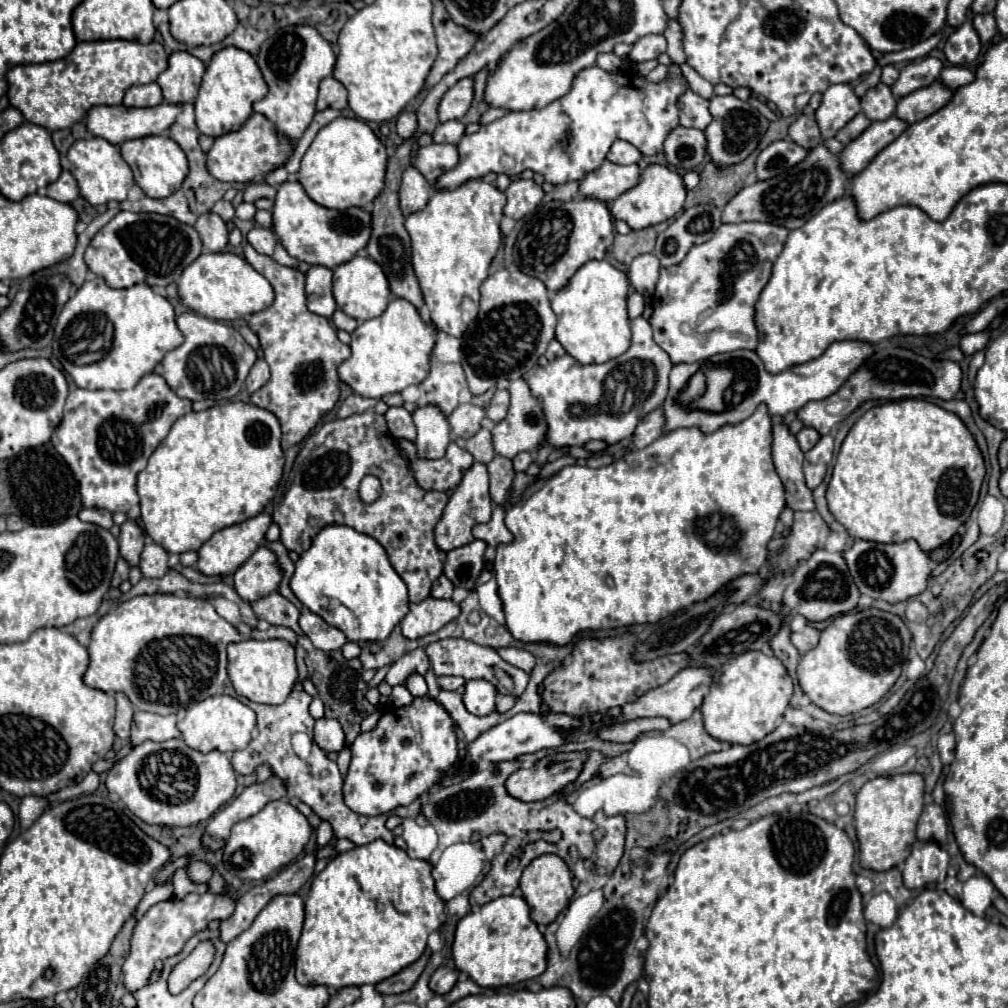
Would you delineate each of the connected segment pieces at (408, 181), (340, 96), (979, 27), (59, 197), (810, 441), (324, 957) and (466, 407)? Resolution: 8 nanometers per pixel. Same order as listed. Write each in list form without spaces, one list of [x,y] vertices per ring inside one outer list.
[[[409,166],[403,172],[403,182],[401,182],[401,190],[399,190],[403,214],[409,216],[417,210],[423,210],[429,196],[431,196],[431,184],[423,178],[423,174],[419,174],[419,170]]]
[[[327,76],[319,84],[319,98],[317,98],[317,110],[325,108],[337,108],[343,110],[347,106],[347,90],[345,86],[335,80],[333,76]]]
[[[993,14],[973,16],[973,26],[975,26],[975,30],[977,30],[977,34],[979,34],[983,44],[987,44],[997,34],[997,24],[995,24]]]
[[[63,170],[61,176],[47,186],[45,194],[47,194],[49,198],[57,200],[57,202],[73,202],[73,200],[77,198],[77,194],[79,194],[79,188],[77,188],[77,182],[75,182],[75,178],[71,176],[71,172]]]
[[[803,428],[799,434],[797,434],[797,442],[799,442],[799,448],[803,452],[811,450],[815,446],[815,442],[819,442],[821,434],[815,430],[815,428]]]
[[[383,840],[341,852],[327,864],[321,874],[315,876],[305,900],[305,924],[297,944],[295,960],[297,982],[323,984],[333,988],[379,984],[421,958],[429,934],[441,926],[439,916],[443,910],[445,902],[435,892],[429,862],[409,858],[405,850]]]
[[[459,404],[449,416],[447,422],[451,426],[451,432],[459,438],[471,438],[481,428],[481,418],[485,416],[485,410],[475,404]]]

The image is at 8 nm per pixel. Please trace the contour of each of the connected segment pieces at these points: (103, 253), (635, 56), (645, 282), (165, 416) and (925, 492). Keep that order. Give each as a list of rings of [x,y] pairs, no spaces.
[[[119,212],[87,246],[85,264],[111,288],[131,288],[139,282],[147,282],[149,286],[167,286],[177,282],[181,272],[201,254],[201,250],[203,246],[193,226],[161,214]]]
[[[649,34],[649,36],[639,38],[639,42],[633,44],[633,48],[631,48],[631,52],[629,52],[629,58],[631,58],[633,62],[645,62],[645,60],[657,58],[657,56],[663,54],[665,50],[667,50],[665,36],[663,36],[663,34]]]
[[[641,254],[629,266],[629,282],[641,296],[651,296],[655,292],[655,284],[659,280],[659,258],[655,254]]]
[[[147,374],[141,382],[123,392],[115,390],[73,390],[65,402],[65,416],[57,430],[51,436],[51,444],[69,464],[73,476],[79,482],[83,506],[101,508],[109,512],[125,512],[131,514],[139,506],[137,494],[137,474],[147,466],[149,456],[159,446],[159,442],[169,434],[173,422],[191,412],[191,400],[179,398],[167,382],[157,374]]]
[[[905,398],[899,402],[885,402],[885,404],[877,404],[873,408],[869,408],[849,430],[847,438],[841,444],[841,450],[837,454],[837,462],[833,466],[833,474],[831,474],[831,482],[827,488],[827,502],[829,502],[829,510],[833,512],[833,516],[837,518],[837,522],[841,522],[849,536],[853,538],[863,538],[863,540],[871,540],[871,542],[881,542],[881,544],[893,544],[893,542],[905,542],[909,538],[917,540],[923,552],[931,552],[937,546],[945,544],[953,534],[957,534],[959,526],[965,524],[965,520],[969,518],[973,506],[977,504],[979,498],[979,488],[981,482],[985,478],[985,464],[983,464],[983,456],[971,436],[971,432],[967,430],[967,426],[961,422],[961,418],[953,412],[947,412],[927,400],[921,398]]]

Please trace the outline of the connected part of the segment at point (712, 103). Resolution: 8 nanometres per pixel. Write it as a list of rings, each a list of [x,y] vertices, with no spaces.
[[[713,96],[709,100],[709,110],[713,122],[705,128],[707,138],[707,154],[717,168],[727,168],[733,164],[743,162],[759,144],[761,136],[767,132],[769,120],[761,116],[755,108],[735,96]]]

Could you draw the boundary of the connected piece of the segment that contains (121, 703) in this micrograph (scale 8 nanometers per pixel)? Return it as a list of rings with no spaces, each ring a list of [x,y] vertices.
[[[115,694],[117,698],[117,714],[115,714],[115,732],[129,732],[131,726],[131,718],[133,718],[133,706],[129,702],[129,698],[125,694]]]

